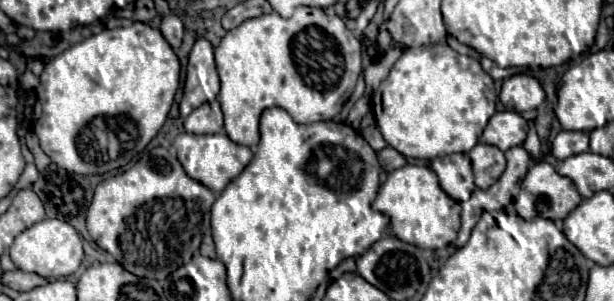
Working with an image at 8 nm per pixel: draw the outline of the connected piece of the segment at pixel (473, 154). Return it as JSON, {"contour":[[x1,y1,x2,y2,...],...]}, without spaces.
{"contour":[[475,144,475,148,469,152,469,158,475,172,475,184,479,188,489,188,491,184,495,184,505,170,503,152,491,144]]}

